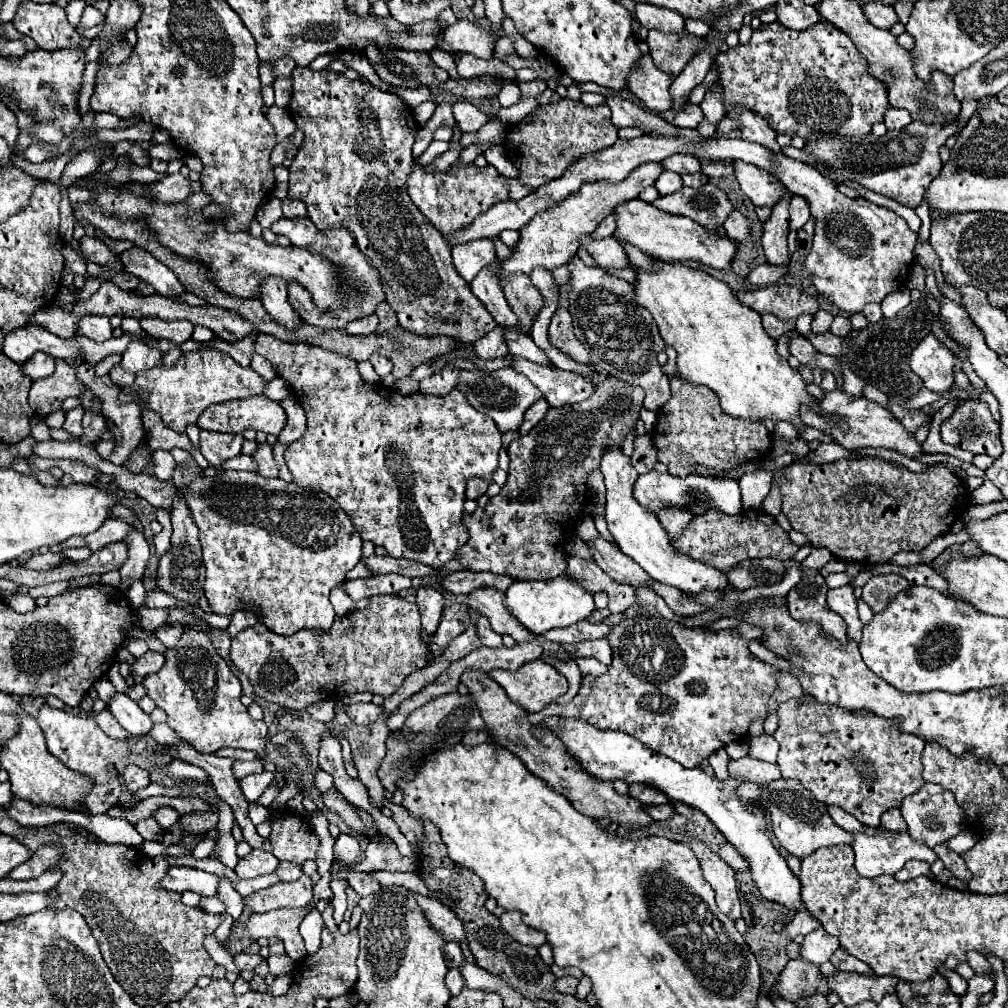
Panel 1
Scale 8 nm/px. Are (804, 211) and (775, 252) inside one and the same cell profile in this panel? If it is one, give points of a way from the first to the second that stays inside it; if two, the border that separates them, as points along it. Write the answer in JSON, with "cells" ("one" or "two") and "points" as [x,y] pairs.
{"cells":"two","points":[[789,229],[789,209],[793,195]]}

